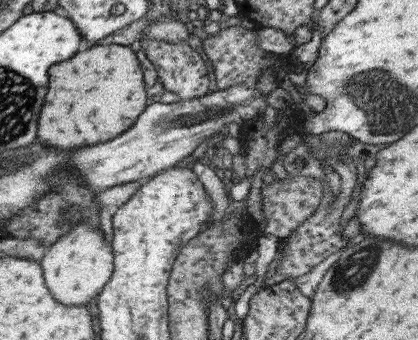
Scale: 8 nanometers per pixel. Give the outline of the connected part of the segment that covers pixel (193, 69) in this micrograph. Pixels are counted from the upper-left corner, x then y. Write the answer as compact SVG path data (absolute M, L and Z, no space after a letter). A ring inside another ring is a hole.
M144 30L141 33L141 42L147 57L158 71L158 79L161 80L166 91L176 93L180 101L203 97L208 93L207 89L209 89L209 85L211 85L211 79L207 78L209 69L207 69L205 61L201 58L200 50L191 48L187 41L173 44L151 40L151 38L145 34Z

